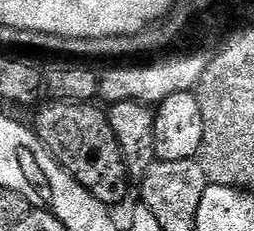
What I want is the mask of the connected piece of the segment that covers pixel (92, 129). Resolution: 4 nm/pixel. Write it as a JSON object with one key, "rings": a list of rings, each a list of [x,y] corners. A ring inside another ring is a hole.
{"rings":[[[47,102],[47,105],[35,116],[33,127],[35,135],[39,137],[43,147],[50,152],[52,158],[64,168],[68,174],[81,186],[85,186],[105,205],[114,206],[119,204],[127,196],[127,171],[129,165],[123,158],[123,152],[119,149],[117,138],[113,130],[107,124],[106,115],[95,109],[94,103],[89,104],[60,104],[58,102]]]}

